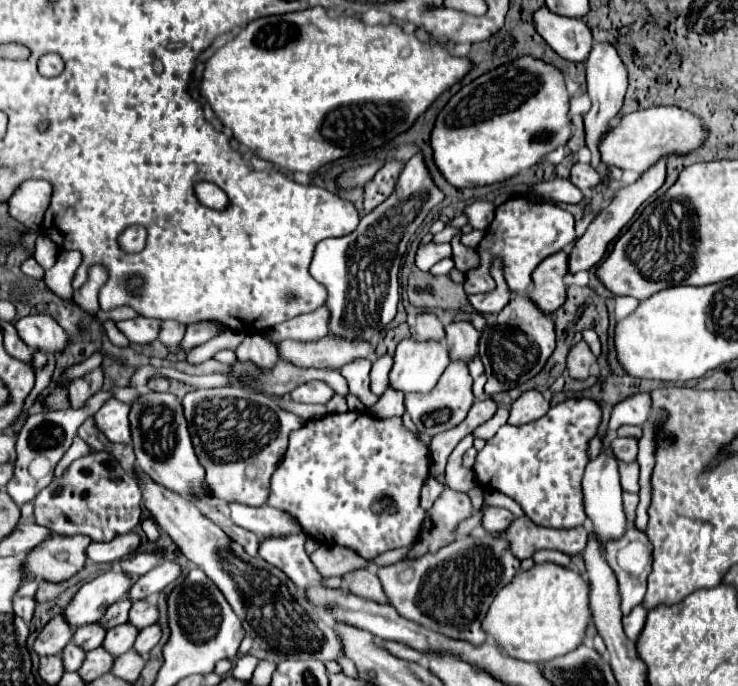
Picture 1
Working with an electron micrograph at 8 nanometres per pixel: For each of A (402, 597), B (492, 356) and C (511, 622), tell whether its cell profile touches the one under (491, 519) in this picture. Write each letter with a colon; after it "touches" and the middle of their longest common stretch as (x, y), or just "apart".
A: touches (494, 533)
B: apart
C: apart

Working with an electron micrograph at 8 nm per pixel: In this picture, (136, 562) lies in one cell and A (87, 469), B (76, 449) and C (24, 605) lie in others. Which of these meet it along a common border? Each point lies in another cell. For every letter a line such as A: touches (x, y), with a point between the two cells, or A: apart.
A: apart
B: apart
C: apart

